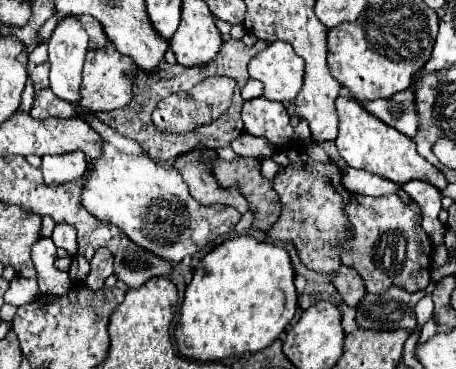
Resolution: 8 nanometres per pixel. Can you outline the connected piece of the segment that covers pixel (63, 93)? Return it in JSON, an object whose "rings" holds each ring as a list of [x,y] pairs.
{"rings":[[[63,18],[49,46],[49,62],[51,62],[51,90],[57,98],[77,104],[79,102],[79,86],[81,86],[81,68],[87,54],[87,34],[83,26],[79,26],[77,18]]]}

